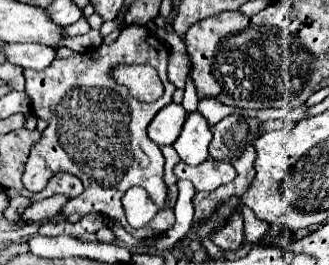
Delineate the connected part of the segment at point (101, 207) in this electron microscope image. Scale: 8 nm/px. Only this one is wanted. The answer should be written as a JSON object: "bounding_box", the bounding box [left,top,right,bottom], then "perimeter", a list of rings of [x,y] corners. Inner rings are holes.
{"bounding_box":[22,26,176,240],"perimeter":[[[124,26],[112,44],[102,44],[96,50],[76,54],[66,60],[54,60],[52,66],[42,72],[24,70],[26,94],[32,98],[32,108],[36,108],[36,114],[40,118],[46,118],[50,114],[46,118],[48,128],[42,132],[42,140],[32,148],[26,162],[22,176],[24,186],[30,192],[40,192],[56,170],[72,172],[82,180],[84,192],[70,199],[62,208],[61,215],[102,214],[110,220],[120,222],[126,232],[138,240],[166,234],[174,226],[174,210],[166,204],[166,184],[162,180],[164,156],[160,148],[148,138],[146,128],[156,112],[172,102],[172,94],[176,90],[166,76],[168,56],[170,50],[162,46],[160,38],[154,32],[144,26]],[[120,62],[154,66],[164,84],[162,98],[150,104],[140,104],[128,94],[126,88],[110,82],[106,78],[106,72]],[[130,186],[142,186],[148,196],[158,206],[162,206],[158,216],[140,230],[130,228],[126,222],[124,206],[120,202]]]}

